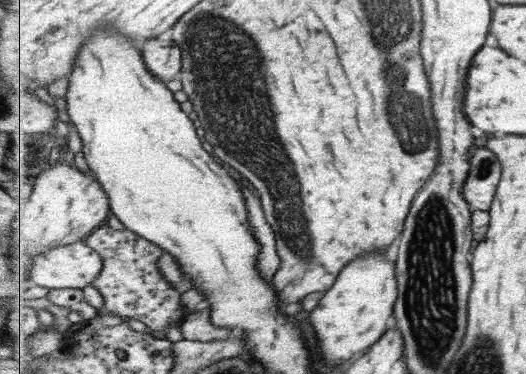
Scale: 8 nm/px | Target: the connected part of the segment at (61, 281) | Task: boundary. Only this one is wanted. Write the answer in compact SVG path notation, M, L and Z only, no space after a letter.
M75 242L65 246L53 247L45 253L39 253L33 257L33 263L29 267L31 274L29 281L33 291L39 293L50 289L60 288L85 288L93 284L97 277L101 276L104 268L104 259L93 247L86 242Z

